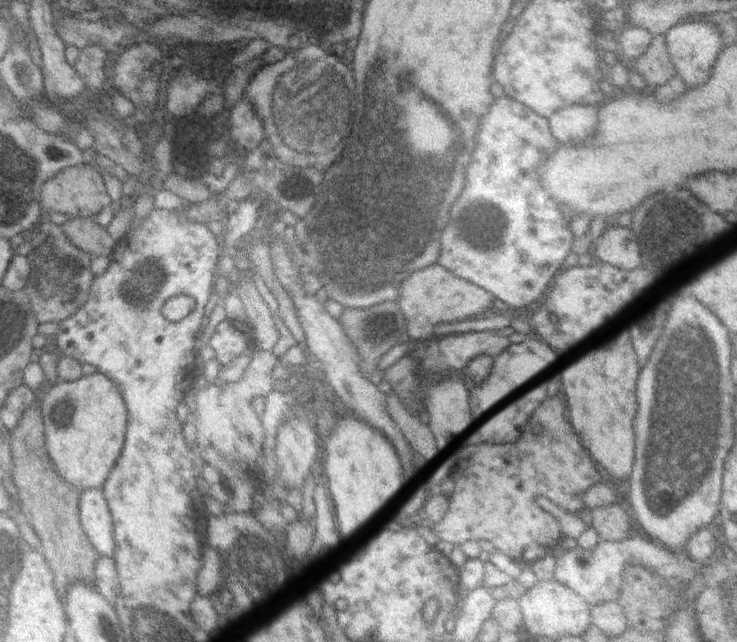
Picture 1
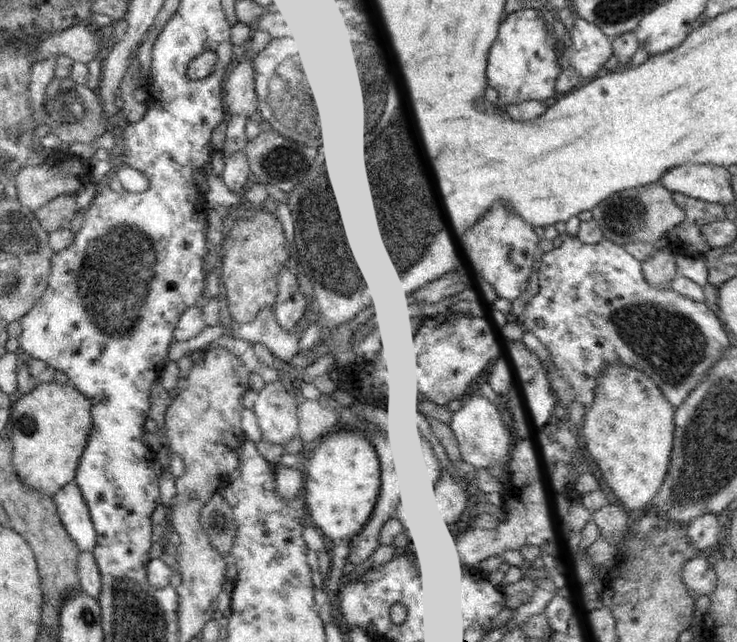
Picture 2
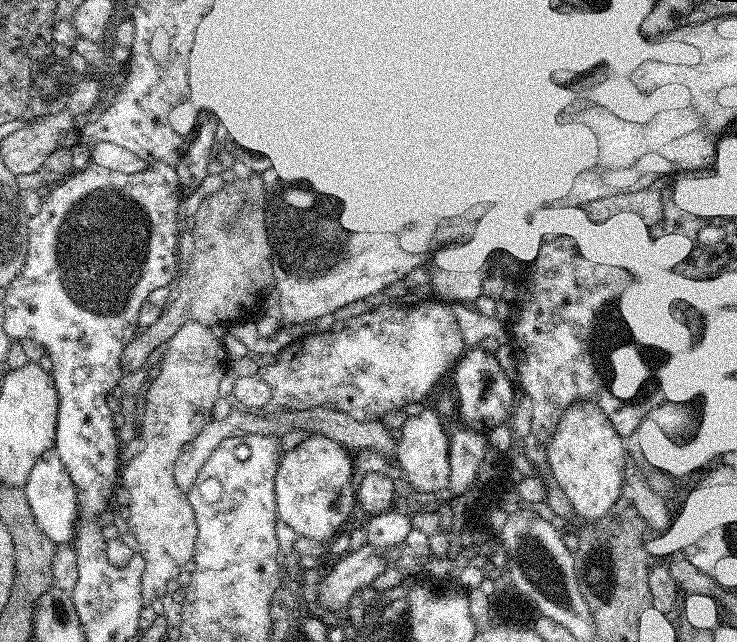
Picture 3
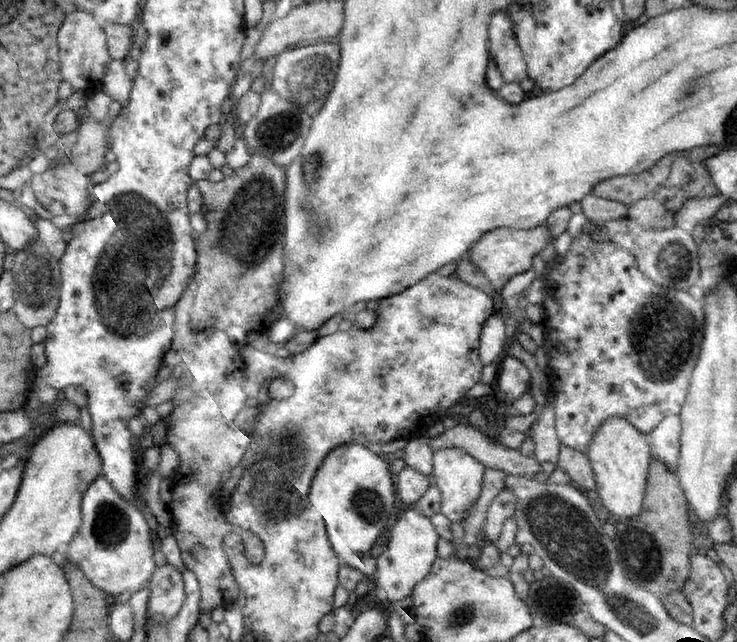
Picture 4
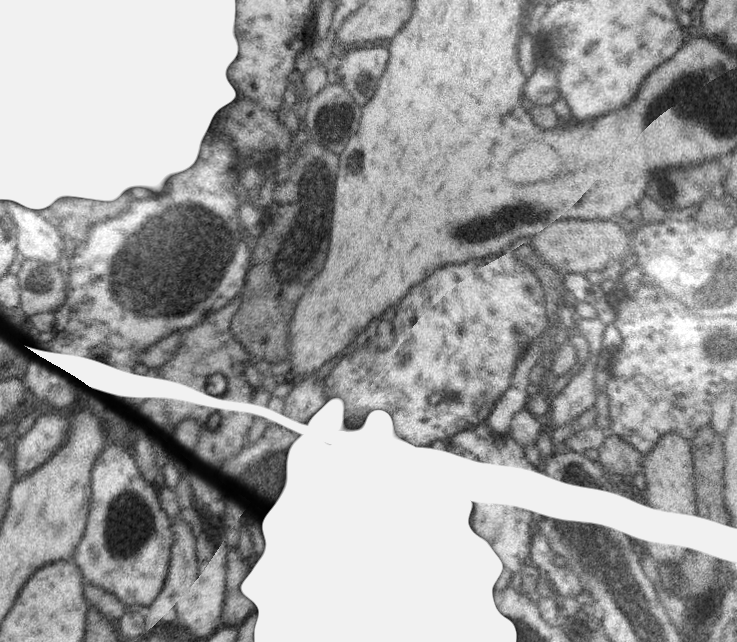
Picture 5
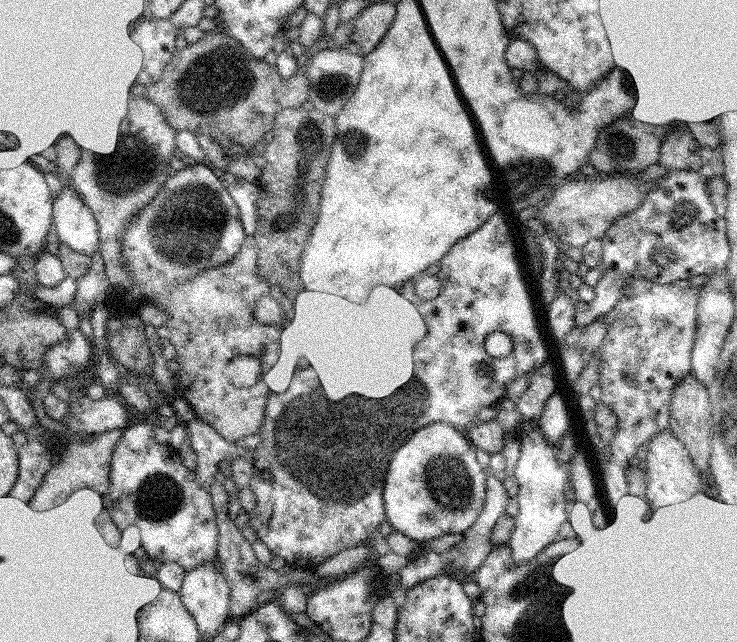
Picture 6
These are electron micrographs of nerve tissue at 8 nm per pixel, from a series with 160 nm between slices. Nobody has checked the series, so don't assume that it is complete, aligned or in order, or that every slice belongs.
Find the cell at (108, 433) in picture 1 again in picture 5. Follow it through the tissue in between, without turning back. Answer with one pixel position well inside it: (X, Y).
(45, 518)

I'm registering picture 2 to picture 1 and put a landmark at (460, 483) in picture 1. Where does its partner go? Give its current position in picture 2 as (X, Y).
(507, 498)

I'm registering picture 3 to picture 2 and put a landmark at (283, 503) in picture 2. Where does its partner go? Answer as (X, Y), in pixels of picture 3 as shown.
(251, 487)

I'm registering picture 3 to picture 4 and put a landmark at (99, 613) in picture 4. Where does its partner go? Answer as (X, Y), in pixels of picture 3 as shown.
(47, 576)

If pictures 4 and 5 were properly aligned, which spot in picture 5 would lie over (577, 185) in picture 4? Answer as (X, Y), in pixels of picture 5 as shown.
(640, 193)

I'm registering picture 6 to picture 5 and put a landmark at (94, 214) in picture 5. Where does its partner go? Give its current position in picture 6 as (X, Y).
(118, 179)

